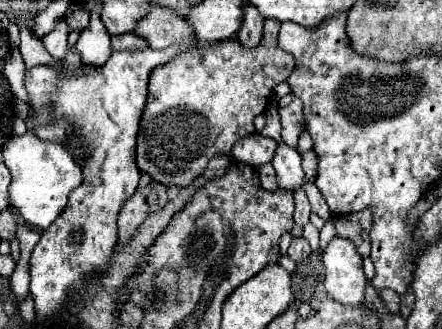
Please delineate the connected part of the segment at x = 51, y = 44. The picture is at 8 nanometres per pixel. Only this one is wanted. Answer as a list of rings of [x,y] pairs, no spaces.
[[[61,19],[61,21],[55,25],[55,29],[41,39],[43,45],[45,45],[45,49],[49,51],[49,55],[51,55],[53,59],[63,59],[63,55],[65,55],[65,51],[67,51],[67,35],[69,35],[67,23]]]

